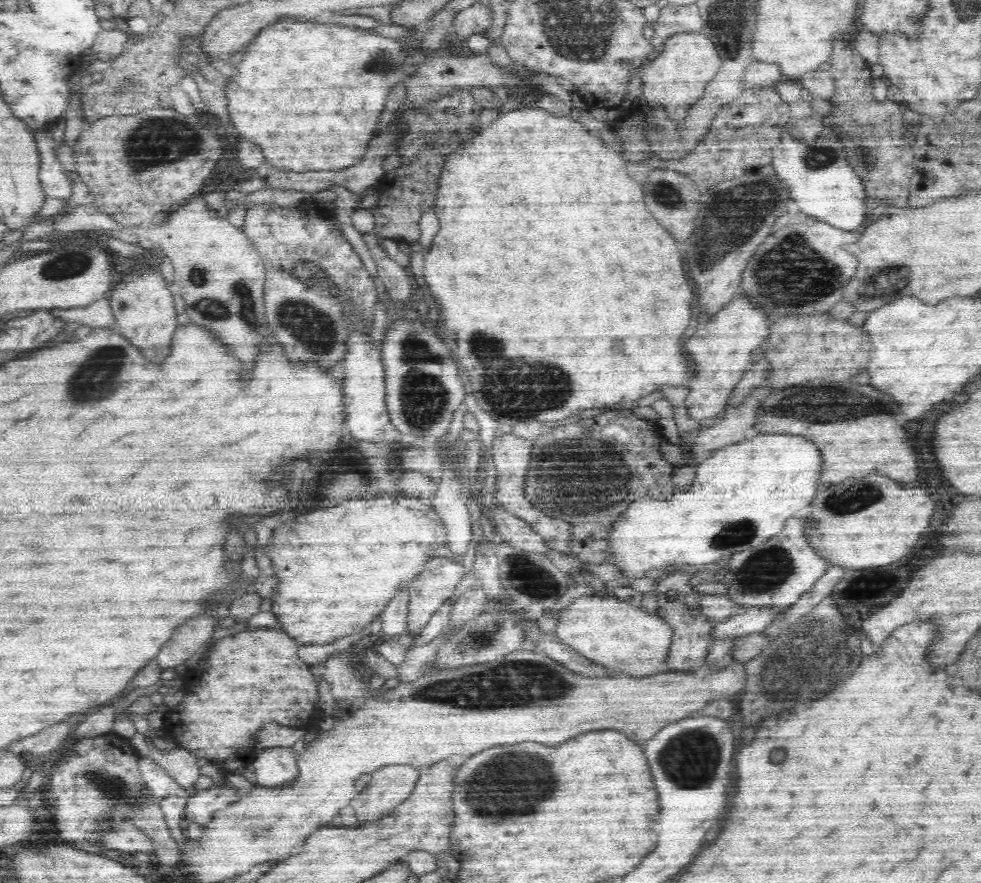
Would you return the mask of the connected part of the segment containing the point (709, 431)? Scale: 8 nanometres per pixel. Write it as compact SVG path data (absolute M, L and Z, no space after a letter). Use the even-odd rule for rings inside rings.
M758 388L750 398L744 400L738 408L734 408L725 414L716 424L702 429L693 438L689 452L690 462L697 464L706 460L711 452L723 446L738 443L744 440L750 428L750 418L754 418L754 410L758 406L758 396L762 396L768 388Z

